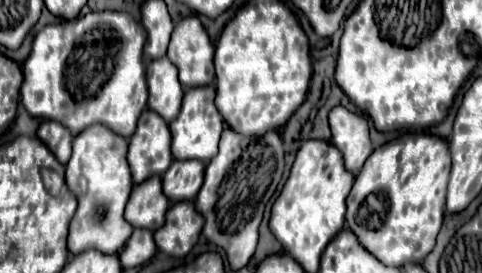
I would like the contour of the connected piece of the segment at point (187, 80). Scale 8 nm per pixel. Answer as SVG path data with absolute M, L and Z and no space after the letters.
M198 17L182 19L168 45L168 59L178 67L178 77L184 87L210 85L214 81L214 45Z

